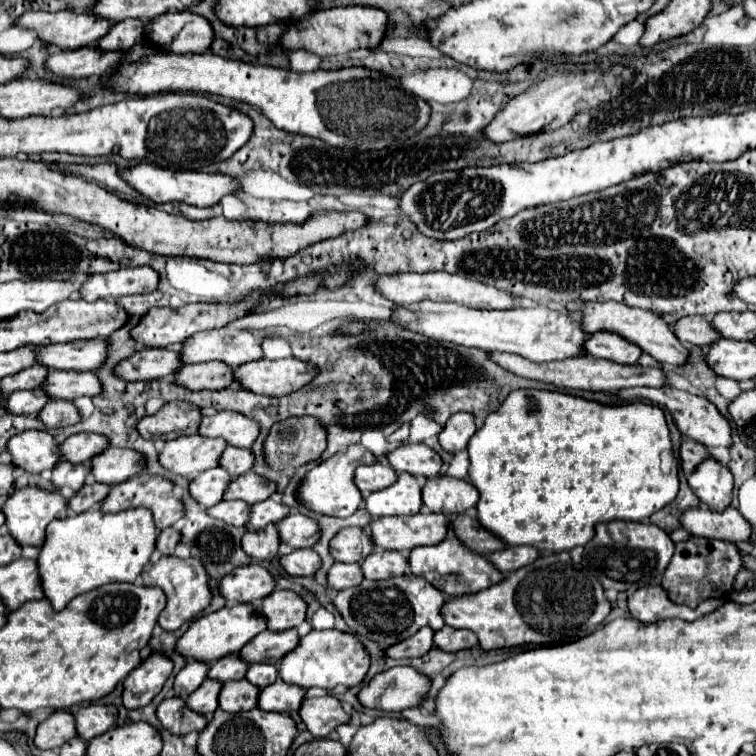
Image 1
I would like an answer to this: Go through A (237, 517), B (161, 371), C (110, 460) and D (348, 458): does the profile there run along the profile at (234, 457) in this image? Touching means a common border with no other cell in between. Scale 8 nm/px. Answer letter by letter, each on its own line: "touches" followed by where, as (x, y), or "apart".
A: apart
B: apart
C: apart
D: apart

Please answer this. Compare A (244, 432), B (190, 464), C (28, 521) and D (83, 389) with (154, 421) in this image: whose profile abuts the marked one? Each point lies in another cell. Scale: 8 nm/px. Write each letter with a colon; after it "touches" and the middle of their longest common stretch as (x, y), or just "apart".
A: touches (199, 424)
B: touches (187, 435)
C: apart
D: apart

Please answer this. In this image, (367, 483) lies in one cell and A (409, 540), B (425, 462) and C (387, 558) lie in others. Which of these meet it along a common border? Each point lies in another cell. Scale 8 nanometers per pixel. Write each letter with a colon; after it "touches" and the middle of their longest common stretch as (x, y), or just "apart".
A: apart
B: touches (392, 467)
C: apart

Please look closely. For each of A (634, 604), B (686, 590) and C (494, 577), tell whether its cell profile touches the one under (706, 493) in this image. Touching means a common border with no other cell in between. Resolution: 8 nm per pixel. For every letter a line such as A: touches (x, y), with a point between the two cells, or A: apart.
A: apart
B: apart
C: apart

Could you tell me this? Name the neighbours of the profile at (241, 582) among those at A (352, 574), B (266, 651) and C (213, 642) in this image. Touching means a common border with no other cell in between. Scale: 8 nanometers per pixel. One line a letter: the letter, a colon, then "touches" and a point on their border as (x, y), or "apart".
A: apart
B: apart
C: touches (242, 602)

